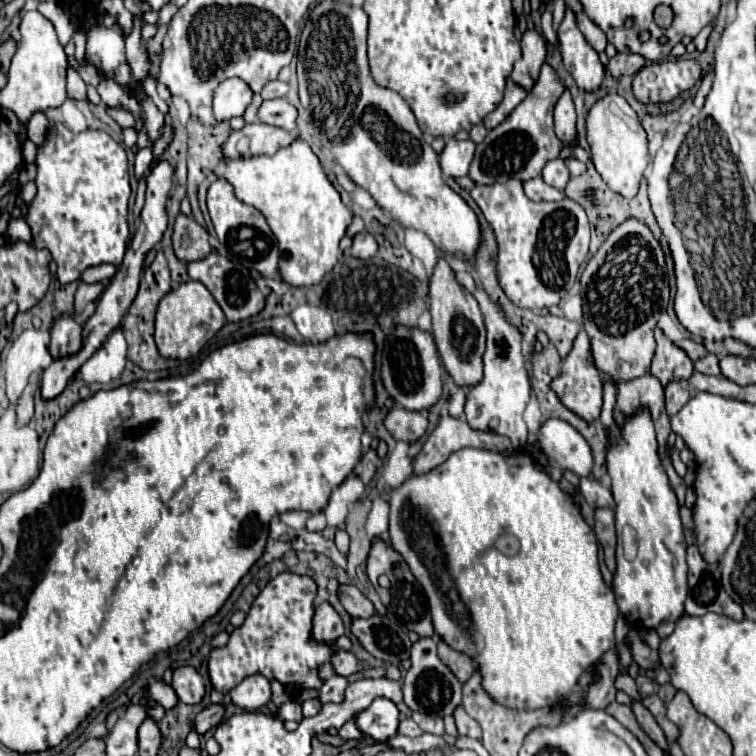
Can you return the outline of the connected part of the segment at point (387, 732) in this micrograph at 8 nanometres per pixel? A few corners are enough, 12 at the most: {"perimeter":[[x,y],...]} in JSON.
{"perimeter":[[378,697],[356,715],[364,735],[386,741],[398,731],[398,709]]}

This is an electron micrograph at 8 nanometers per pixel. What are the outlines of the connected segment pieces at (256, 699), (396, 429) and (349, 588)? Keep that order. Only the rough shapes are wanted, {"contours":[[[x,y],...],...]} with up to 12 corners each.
{"contours":[[[246,677],[228,695],[240,711],[272,697],[266,677]],[[394,407],[384,425],[394,439],[412,443],[424,435],[428,419]],[[340,585],[340,603],[358,619],[376,611],[354,585]]]}

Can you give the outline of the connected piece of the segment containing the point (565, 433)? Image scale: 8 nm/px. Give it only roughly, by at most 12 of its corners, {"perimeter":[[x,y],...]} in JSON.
{"perimeter":[[544,421],[538,445],[550,463],[592,473],[592,449],[570,423]]}

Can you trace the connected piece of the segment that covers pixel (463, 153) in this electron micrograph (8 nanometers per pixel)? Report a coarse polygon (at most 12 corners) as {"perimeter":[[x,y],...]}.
{"perimeter":[[446,139],[440,167],[446,177],[466,177],[472,141]]}

